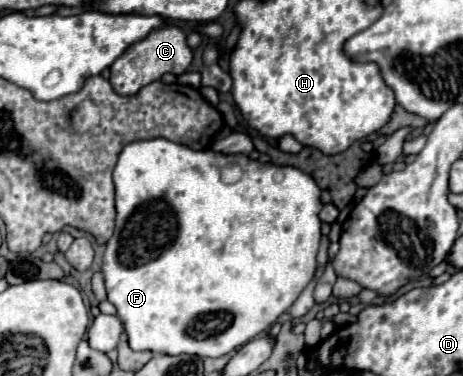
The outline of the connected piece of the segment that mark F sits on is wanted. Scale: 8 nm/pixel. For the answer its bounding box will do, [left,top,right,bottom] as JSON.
[102,139,322,357]

